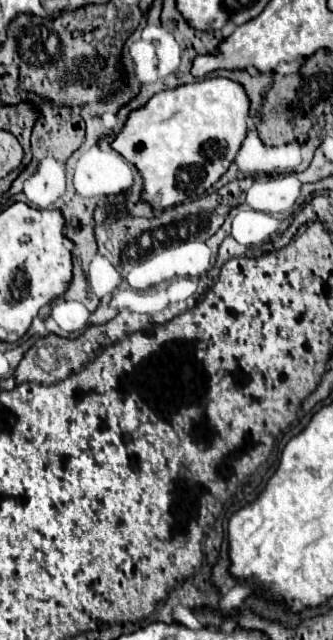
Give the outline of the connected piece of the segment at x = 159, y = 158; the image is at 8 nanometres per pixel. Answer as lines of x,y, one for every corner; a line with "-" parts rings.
211,77
155,93
145,105
129,111
123,129
113,137
109,145
137,167
141,173
141,201
159,211
205,195
205,189
209,189
233,163
235,153
239,151
239,145
249,131
247,119
249,99
243,87
225,77

